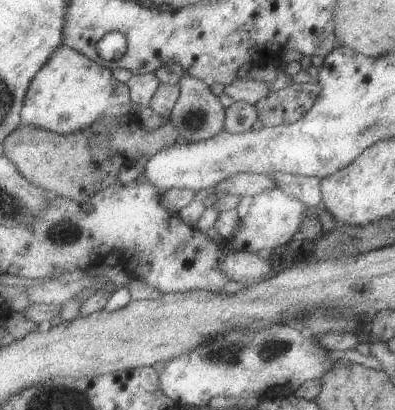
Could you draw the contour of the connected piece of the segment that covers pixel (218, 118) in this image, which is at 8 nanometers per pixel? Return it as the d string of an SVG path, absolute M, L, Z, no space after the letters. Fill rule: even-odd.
M188 72L184 74L184 78L180 80L179 85L182 90L180 100L173 108L169 121L172 121L178 128L180 137L185 139L186 142L197 143L220 134L225 129L227 108L222 106L220 98L214 95L210 86L203 80L188 74Z

